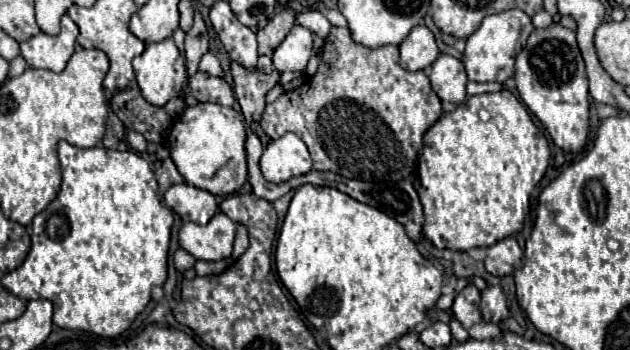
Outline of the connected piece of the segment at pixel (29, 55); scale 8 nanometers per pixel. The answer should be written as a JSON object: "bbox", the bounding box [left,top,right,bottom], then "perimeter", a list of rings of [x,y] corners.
{"bbox":[20,16,78,72],"perimeter":[[[70,16],[62,18],[62,30],[58,36],[48,36],[40,32],[20,44],[22,56],[30,68],[46,68],[52,72],[62,72],[74,54],[78,38],[78,26]]]}

